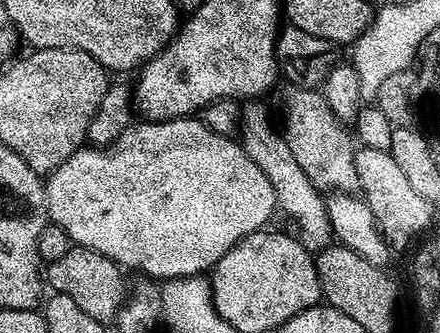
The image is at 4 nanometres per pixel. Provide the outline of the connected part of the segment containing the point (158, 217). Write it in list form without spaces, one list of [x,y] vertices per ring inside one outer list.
[[[195,116],[176,117],[173,121],[148,121],[144,125],[133,124],[111,145],[103,147],[81,147],[77,149],[66,163],[62,163],[54,172],[46,177],[46,196],[48,198],[48,215],[55,224],[61,225],[70,235],[70,239],[81,249],[93,249],[104,254],[111,261],[121,267],[129,265],[132,269],[141,269],[149,273],[149,278],[164,277],[175,279],[177,277],[194,277],[209,272],[244,237],[263,230],[264,225],[272,217],[272,212],[277,212],[276,192],[274,187],[262,175],[262,171],[248,158],[244,146],[227,136],[220,136],[210,130],[203,120]]]

